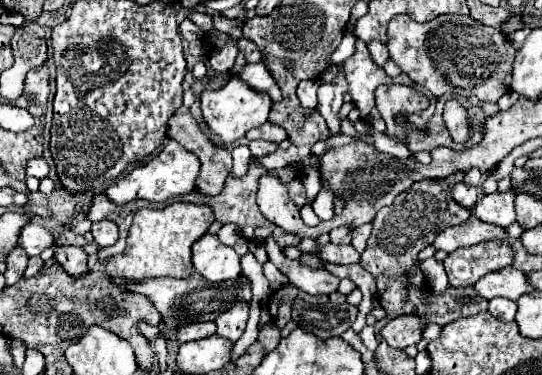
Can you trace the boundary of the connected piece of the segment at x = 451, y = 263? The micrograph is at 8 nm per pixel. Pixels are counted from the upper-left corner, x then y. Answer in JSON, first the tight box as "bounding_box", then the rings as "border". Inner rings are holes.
{"bounding_box":[444,240,514,286],"border":[[[488,240],[448,254],[444,268],[452,286],[472,286],[484,274],[510,266],[512,260],[514,250],[506,240]]]}

